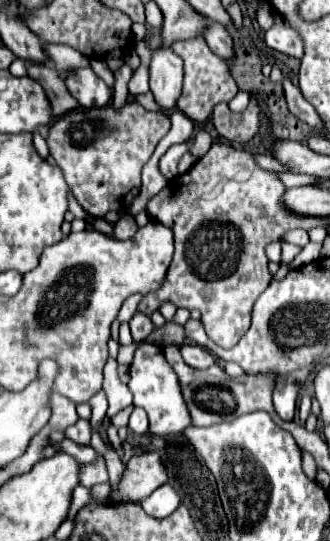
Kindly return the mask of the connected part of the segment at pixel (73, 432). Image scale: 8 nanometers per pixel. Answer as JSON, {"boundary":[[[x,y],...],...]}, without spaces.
{"boundary":[[[78,420],[78,424],[66,428],[66,438],[76,442],[76,444],[82,444],[82,446],[88,446],[90,444],[90,438],[92,438],[92,426],[88,420]]]}

